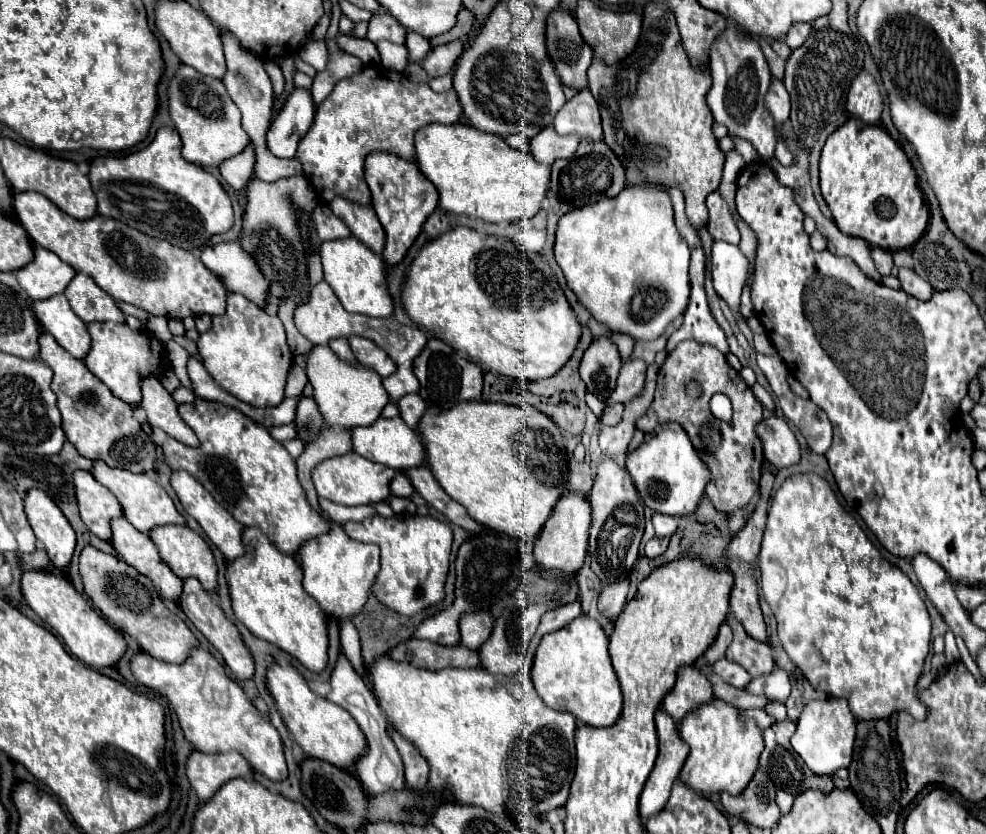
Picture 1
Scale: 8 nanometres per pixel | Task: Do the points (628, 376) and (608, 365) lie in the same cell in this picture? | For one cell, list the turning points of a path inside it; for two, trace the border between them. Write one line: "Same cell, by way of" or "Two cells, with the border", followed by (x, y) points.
Two cells, with the border (605, 403), (611, 398), (611, 395), (617, 388), (619, 371), (624, 362)

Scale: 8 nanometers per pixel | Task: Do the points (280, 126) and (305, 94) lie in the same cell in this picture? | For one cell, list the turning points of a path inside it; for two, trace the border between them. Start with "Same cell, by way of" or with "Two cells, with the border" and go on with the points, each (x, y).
Same cell, by way of (290, 109)

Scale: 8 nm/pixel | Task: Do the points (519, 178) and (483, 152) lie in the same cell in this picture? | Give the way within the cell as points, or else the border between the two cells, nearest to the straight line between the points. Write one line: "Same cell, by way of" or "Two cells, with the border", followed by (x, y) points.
Same cell, by way of (496, 156)

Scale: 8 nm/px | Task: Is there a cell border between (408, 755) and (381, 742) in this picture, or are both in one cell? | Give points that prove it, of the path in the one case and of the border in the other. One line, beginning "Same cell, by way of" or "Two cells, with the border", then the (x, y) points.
Two cells, with the border (391, 730), (390, 736), (392, 737), (395, 747), (397, 748), (397, 751), (399, 752), (399, 755), (402, 759), (407, 786)

